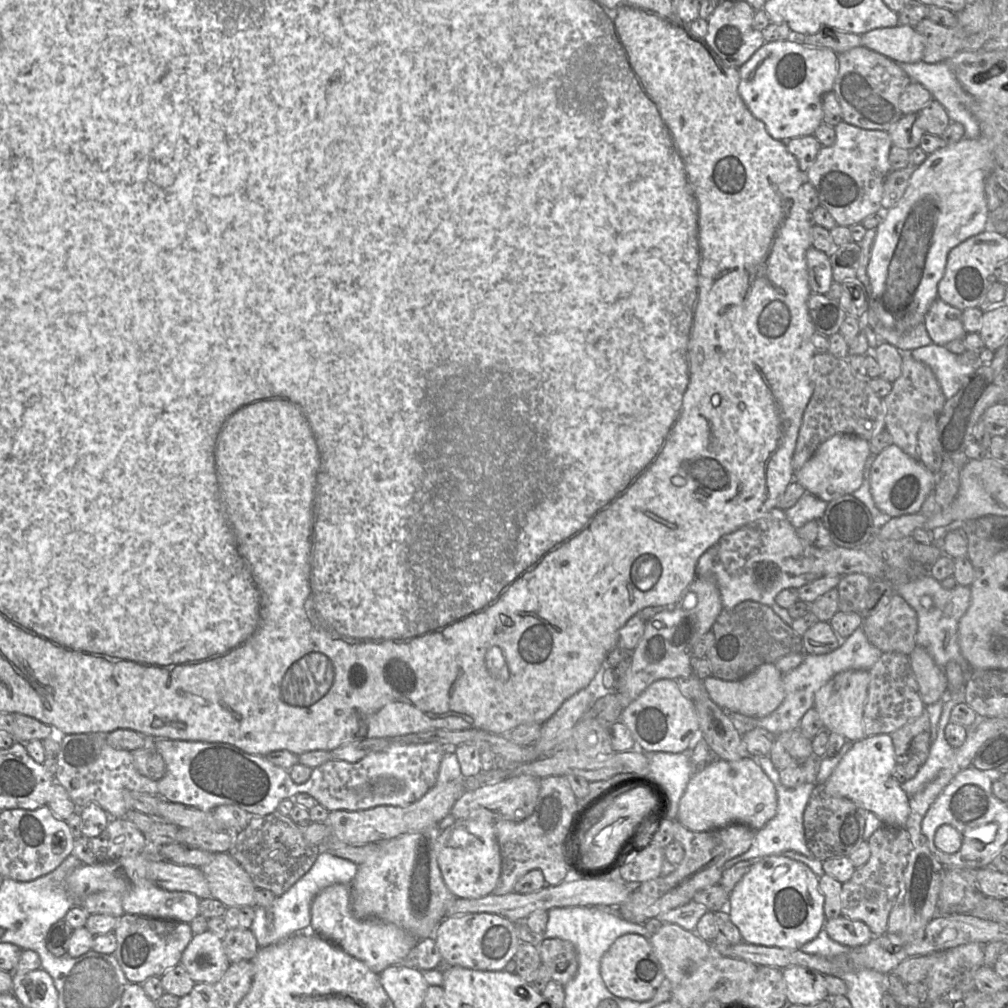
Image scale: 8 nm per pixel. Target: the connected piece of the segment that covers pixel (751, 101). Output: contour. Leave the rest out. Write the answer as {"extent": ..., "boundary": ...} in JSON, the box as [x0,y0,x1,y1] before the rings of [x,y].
{"extent":[738,40,838,142],"boundary":[[[790,40],[764,42],[740,67],[738,93],[751,114],[761,120],[768,134],[776,140],[786,142],[795,137],[813,135],[822,123],[822,100],[832,91],[837,75],[838,54],[829,48],[809,47]]]}

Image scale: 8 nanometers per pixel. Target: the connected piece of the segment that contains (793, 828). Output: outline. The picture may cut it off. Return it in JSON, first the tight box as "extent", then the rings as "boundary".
{"extent":[729,756,824,877],"boundary":[[[768,756],[752,757],[754,762],[760,766],[774,785],[777,794],[777,812],[771,820],[769,820],[761,829],[756,831],[750,848],[745,853],[736,856],[729,861],[736,860],[736,863],[738,863],[745,860],[756,860],[764,856],[777,855],[782,851],[795,851],[805,856],[805,861],[799,860],[798,862],[801,862],[810,868],[817,877],[824,875],[822,869],[823,861],[820,861],[811,855],[805,842],[803,829],[803,812],[815,783],[803,783],[793,789],[785,788],[779,781],[779,771],[774,768]]]}

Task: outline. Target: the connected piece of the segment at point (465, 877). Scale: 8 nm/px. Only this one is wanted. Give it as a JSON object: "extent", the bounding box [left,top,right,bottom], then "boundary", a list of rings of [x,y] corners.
{"extent":[436,820,501,899],"boundary":[[[456,820],[440,832],[436,841],[436,856],[443,881],[455,897],[479,899],[493,893],[501,874],[495,823],[488,820]]]}

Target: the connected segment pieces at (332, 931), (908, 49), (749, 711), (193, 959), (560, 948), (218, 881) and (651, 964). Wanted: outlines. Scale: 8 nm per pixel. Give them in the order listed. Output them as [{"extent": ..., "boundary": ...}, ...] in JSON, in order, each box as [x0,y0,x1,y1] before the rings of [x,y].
[{"extent":[310,884,419,974],"boundary":[[[333,884],[320,891],[311,903],[310,931],[337,945],[379,974],[392,965],[402,964],[419,940],[399,926],[376,918],[358,919],[351,911],[351,887]]]},{"extent":[860,26,924,63],"boundary":[[[911,26],[882,27],[860,36],[861,46],[896,63],[918,62],[924,52],[924,40]]]},{"extent":[703,664,784,718],"boundary":[[[763,664],[738,681],[724,681],[710,676],[703,681],[709,698],[727,712],[762,718],[772,713],[784,699],[782,673],[775,664]]]},{"extent":[180,930,231,983],"boundary":[[[206,930],[192,937],[180,964],[195,983],[216,983],[231,963],[224,952],[222,940]]]},{"extent":[538,938,578,986],"boundary":[[[560,938],[543,939],[538,946],[541,964],[550,973],[551,980],[565,986],[578,970],[578,955],[572,943]]]},{"extent":[202,852,256,908],"boundary":[[[227,852],[214,853],[202,871],[208,882],[211,898],[219,900],[227,908],[255,906],[256,887],[249,874]]]},{"extent":[600,933,665,1002],"boundary":[[[633,933],[624,934],[613,942],[613,944],[601,958],[600,975],[606,988],[614,996],[637,1002],[650,1000],[655,995],[658,988],[665,984],[665,975],[659,961],[654,955],[649,939]]]}]

